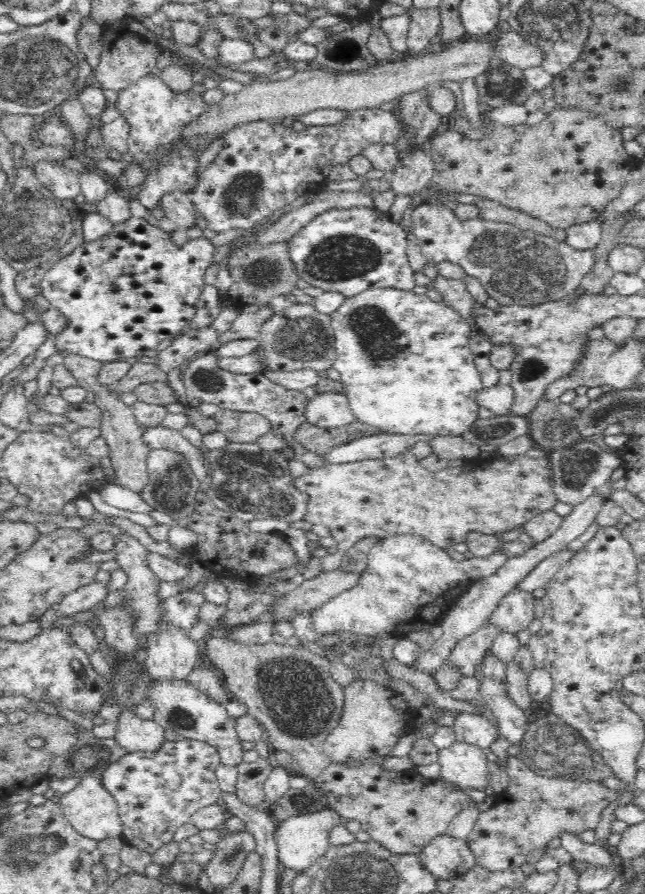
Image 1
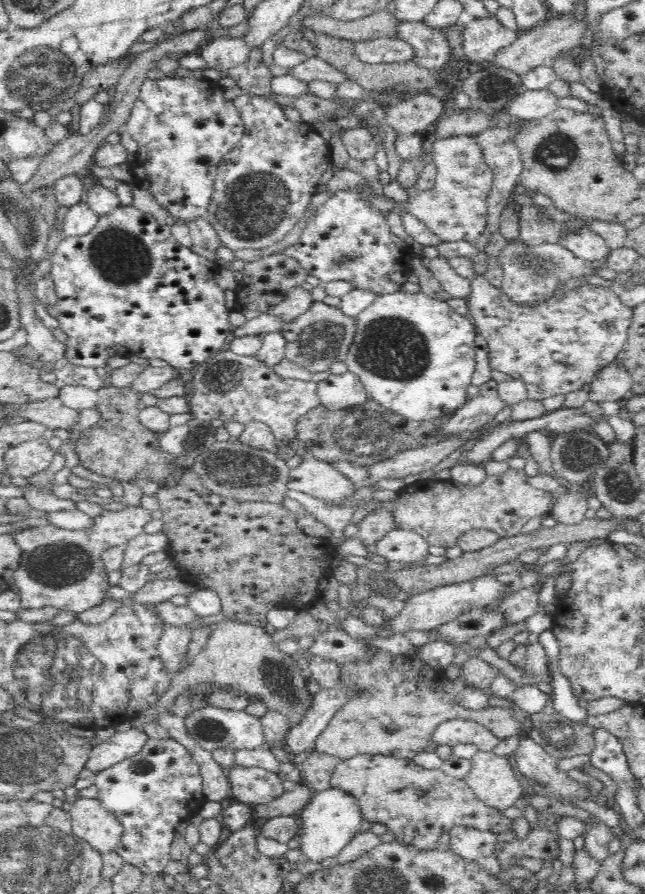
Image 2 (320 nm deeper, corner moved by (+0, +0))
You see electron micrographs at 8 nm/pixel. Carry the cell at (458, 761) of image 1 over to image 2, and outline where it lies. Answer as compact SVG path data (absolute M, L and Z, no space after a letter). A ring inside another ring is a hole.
M476 751L469 759L471 765L463 779L478 799L498 810L522 799L522 781L508 759L484 751Z

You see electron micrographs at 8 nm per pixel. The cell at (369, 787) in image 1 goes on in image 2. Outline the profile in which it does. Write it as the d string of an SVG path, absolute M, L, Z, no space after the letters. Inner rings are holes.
M380 754L348 757L331 772L330 788L347 792L359 806L364 820L384 824L396 841L420 851L439 848L440 835L456 826L490 831L496 835L510 830L513 821L478 799L463 778L449 777L440 768L422 768L408 758Z

